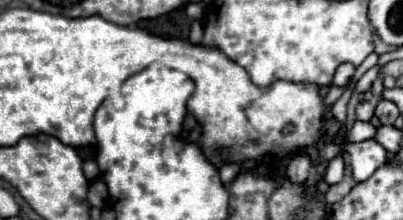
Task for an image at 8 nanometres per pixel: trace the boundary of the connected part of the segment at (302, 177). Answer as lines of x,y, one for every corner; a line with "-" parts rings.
299,153
288,164
286,175
288,179
295,181
295,183
305,183
307,180
307,173
311,167
311,159
307,153

